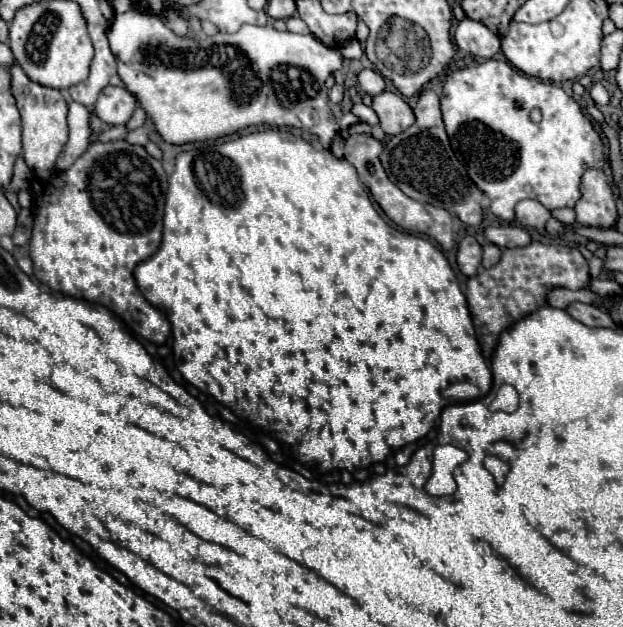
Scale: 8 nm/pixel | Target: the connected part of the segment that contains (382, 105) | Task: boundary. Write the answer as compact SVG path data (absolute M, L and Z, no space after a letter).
M388 90L372 98L372 110L380 118L380 128L390 136L404 132L414 122L412 108L402 100L402 96Z

